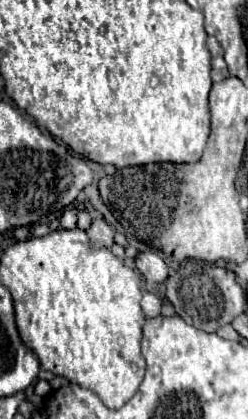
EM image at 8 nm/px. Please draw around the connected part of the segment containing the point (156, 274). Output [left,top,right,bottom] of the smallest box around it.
[135,251,169,283]

